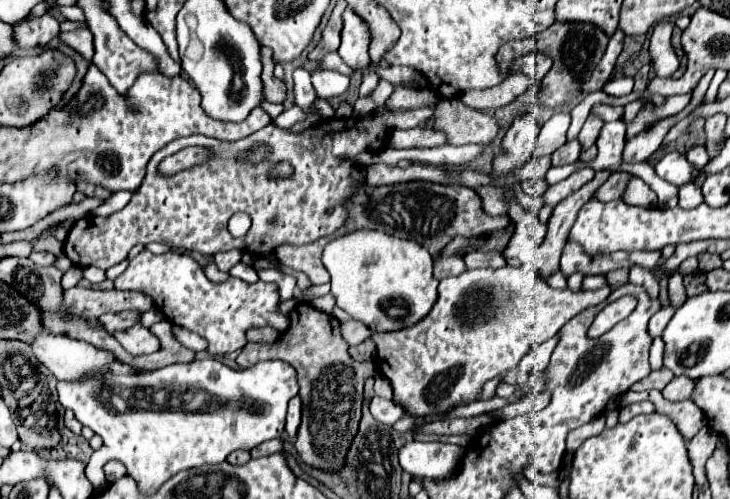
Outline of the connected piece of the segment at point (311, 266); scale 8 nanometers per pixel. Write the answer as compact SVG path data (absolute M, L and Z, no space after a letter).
M324 237L324 239L318 239L318 241L310 243L310 245L302 245L302 247L296 247L296 245L278 245L276 247L276 255L278 255L280 263L284 263L284 265L296 269L296 271L306 273L308 279L314 285L330 283L328 271L320 263L320 253L322 253L324 245L330 239L332 237Z

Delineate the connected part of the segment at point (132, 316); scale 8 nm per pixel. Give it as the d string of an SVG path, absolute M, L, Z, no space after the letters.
M122 311L122 313L110 313L99 317L99 321L104 323L104 327L108 329L108 333L114 333L118 329L130 329L132 325L136 325L140 321L140 311Z

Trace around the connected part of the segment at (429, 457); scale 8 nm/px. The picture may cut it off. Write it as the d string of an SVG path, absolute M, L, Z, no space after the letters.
M408 441L400 449L400 467L412 477L440 479L460 463L460 455L458 445Z

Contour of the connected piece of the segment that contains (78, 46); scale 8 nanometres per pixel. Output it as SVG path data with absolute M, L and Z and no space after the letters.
M88 27L74 29L74 31L68 31L68 33L60 33L60 39L64 43L68 43L72 49L76 49L84 59L92 61L94 45L92 45L92 33L90 33Z

